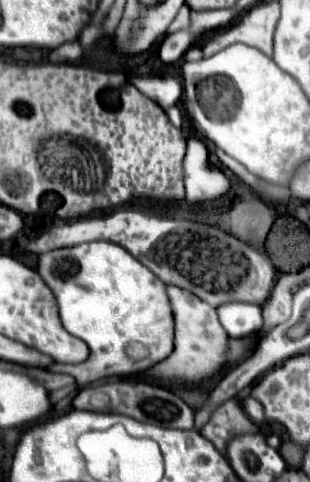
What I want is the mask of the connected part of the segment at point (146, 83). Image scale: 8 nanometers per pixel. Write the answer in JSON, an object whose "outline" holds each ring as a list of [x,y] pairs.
{"outline":[[[173,75],[163,77],[146,76],[131,80],[145,96],[149,96],[159,106],[173,106],[180,101],[183,87],[180,78]]]}

